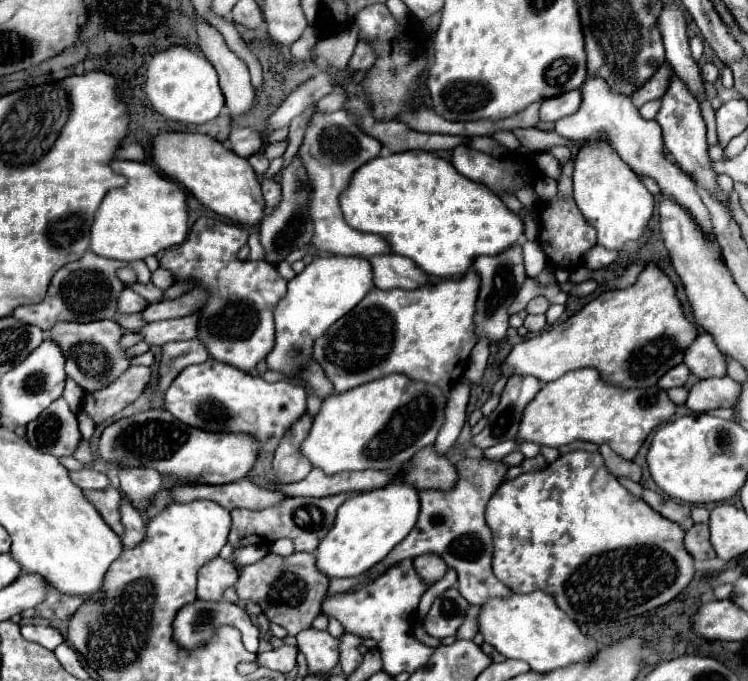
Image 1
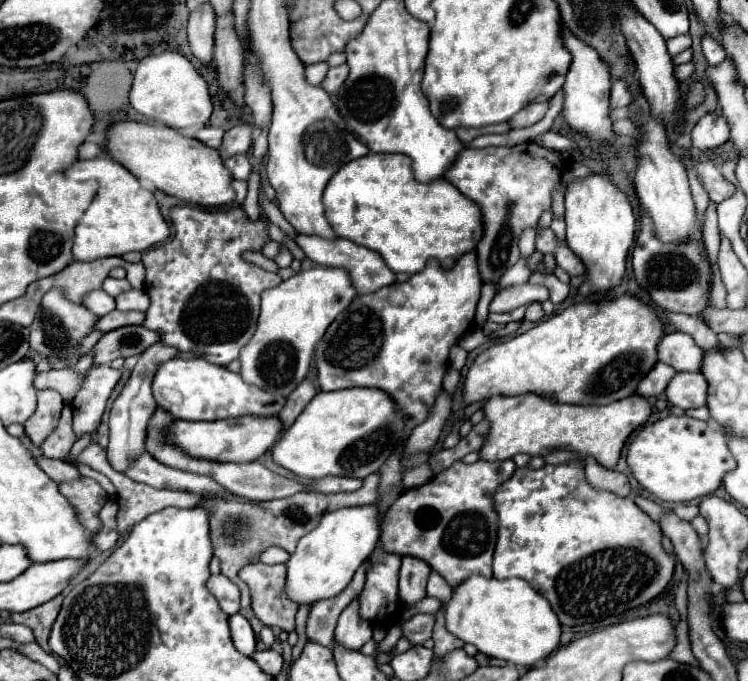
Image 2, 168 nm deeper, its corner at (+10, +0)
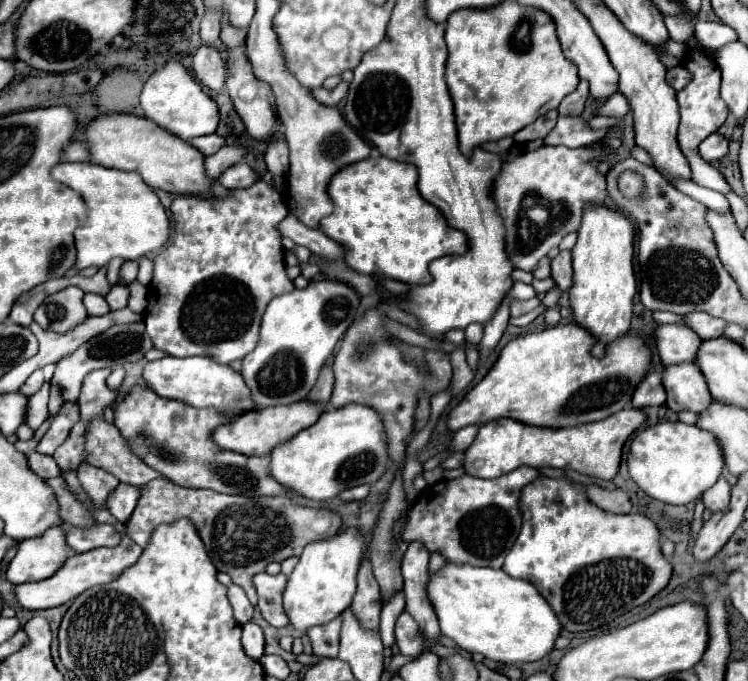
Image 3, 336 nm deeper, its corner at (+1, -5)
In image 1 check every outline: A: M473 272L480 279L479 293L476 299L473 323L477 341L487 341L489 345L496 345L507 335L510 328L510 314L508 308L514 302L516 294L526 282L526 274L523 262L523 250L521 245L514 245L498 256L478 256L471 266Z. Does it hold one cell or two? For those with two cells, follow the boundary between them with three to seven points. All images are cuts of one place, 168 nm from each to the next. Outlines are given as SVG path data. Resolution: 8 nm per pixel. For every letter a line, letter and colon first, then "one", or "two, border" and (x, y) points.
A: one

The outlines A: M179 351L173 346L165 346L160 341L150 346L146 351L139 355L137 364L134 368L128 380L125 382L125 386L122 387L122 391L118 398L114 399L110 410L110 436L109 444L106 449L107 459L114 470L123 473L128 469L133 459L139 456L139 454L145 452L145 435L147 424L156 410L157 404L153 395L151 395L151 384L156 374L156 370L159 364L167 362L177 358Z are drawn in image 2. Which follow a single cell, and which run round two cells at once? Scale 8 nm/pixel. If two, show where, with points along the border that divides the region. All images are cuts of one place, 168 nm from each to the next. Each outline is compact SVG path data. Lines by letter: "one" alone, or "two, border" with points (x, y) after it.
A: one

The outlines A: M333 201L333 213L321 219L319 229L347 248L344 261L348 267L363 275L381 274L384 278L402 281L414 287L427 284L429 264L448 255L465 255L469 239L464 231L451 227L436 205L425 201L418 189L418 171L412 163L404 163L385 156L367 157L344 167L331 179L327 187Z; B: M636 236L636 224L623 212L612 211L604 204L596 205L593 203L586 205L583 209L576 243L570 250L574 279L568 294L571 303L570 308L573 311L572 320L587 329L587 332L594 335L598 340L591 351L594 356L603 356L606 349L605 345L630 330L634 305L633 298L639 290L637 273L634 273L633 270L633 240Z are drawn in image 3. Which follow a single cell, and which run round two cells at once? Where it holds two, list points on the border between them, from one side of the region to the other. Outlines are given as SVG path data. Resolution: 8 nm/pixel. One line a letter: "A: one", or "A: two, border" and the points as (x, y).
A: one
B: one

